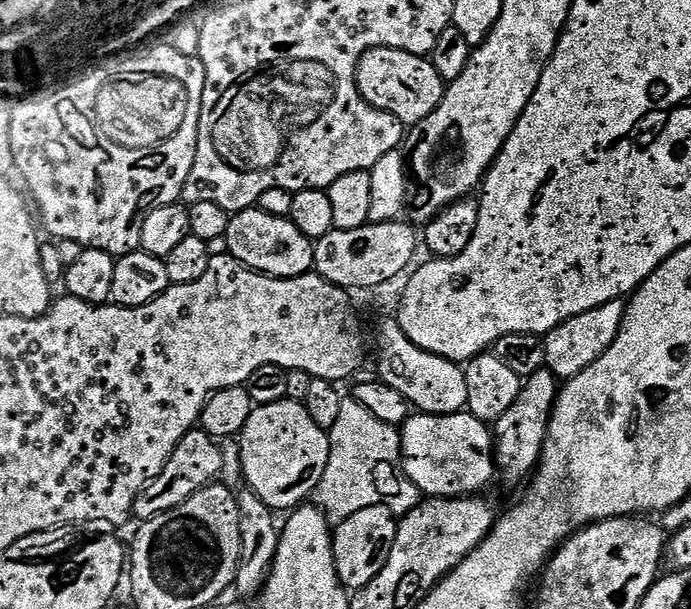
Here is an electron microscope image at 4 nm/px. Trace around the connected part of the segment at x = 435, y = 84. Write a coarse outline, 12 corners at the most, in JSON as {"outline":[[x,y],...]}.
{"outline":[[373,49],[356,68],[365,104],[401,124],[436,116],[431,59]]}

